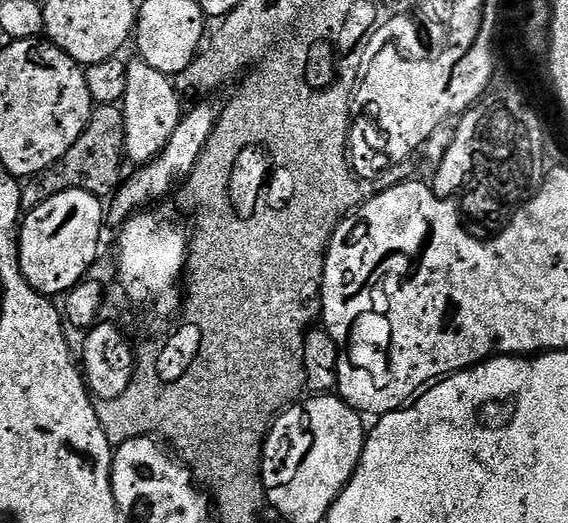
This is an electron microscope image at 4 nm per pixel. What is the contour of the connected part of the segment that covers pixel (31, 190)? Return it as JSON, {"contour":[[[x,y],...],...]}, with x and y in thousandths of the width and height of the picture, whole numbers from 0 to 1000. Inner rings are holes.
{"contour":[[[173,199],[160,214],[151,247],[123,281],[114,300],[40,350],[42,405],[56,403],[100,369],[125,363],[164,369],[180,380],[194,379],[217,344],[213,308],[218,310],[220,304],[215,287],[218,262],[215,207],[208,199]]]}

